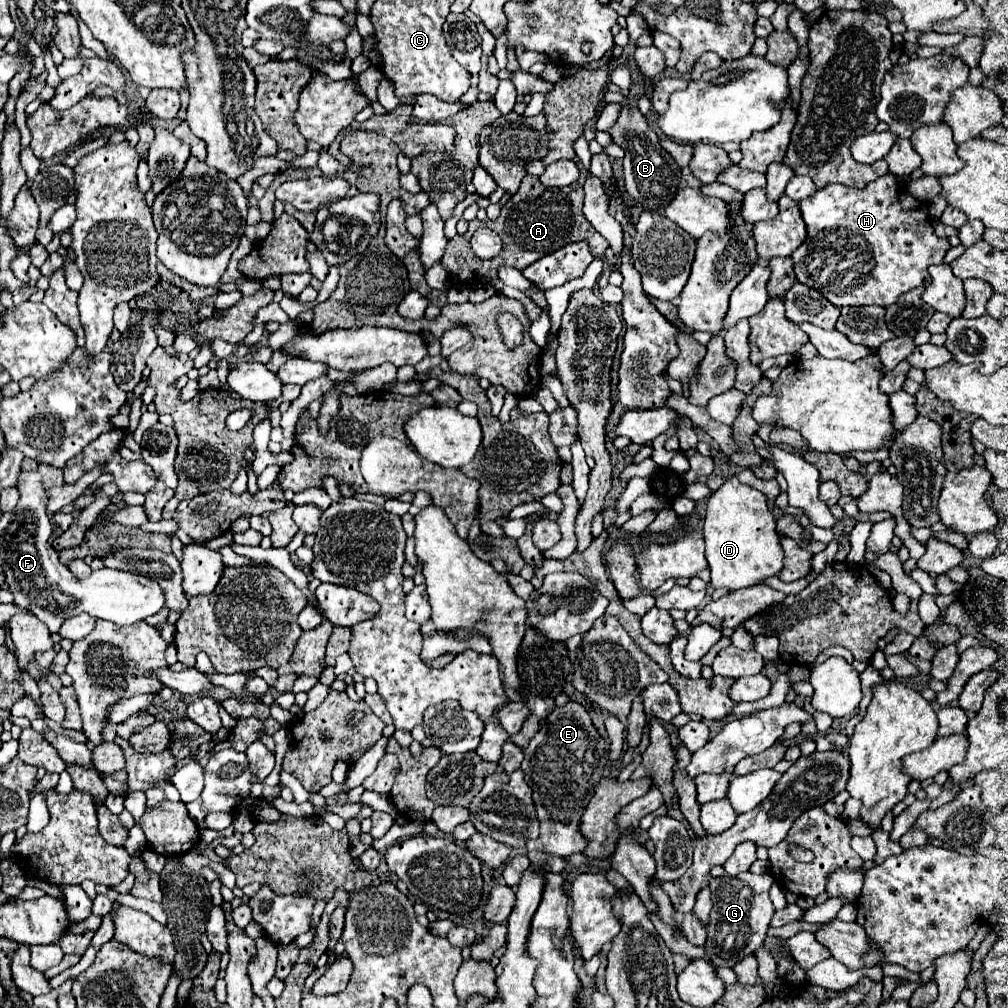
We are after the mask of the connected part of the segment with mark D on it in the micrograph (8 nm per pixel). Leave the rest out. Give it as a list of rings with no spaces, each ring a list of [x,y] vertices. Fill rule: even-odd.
[[[738,478],[726,480],[710,494],[704,518],[704,542],[714,588],[734,592],[738,588],[760,584],[764,578],[776,576],[782,570],[784,552],[766,496],[752,486],[742,484]]]

